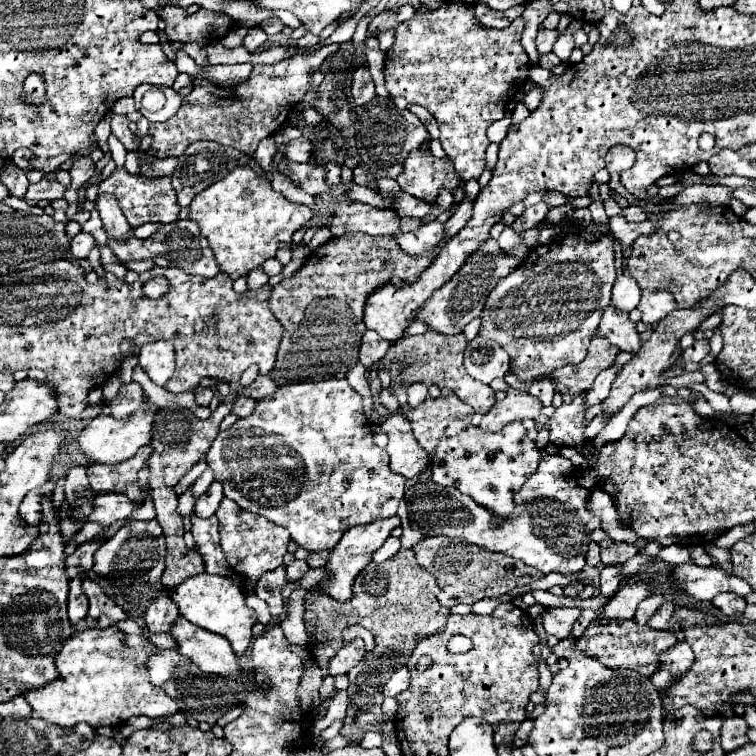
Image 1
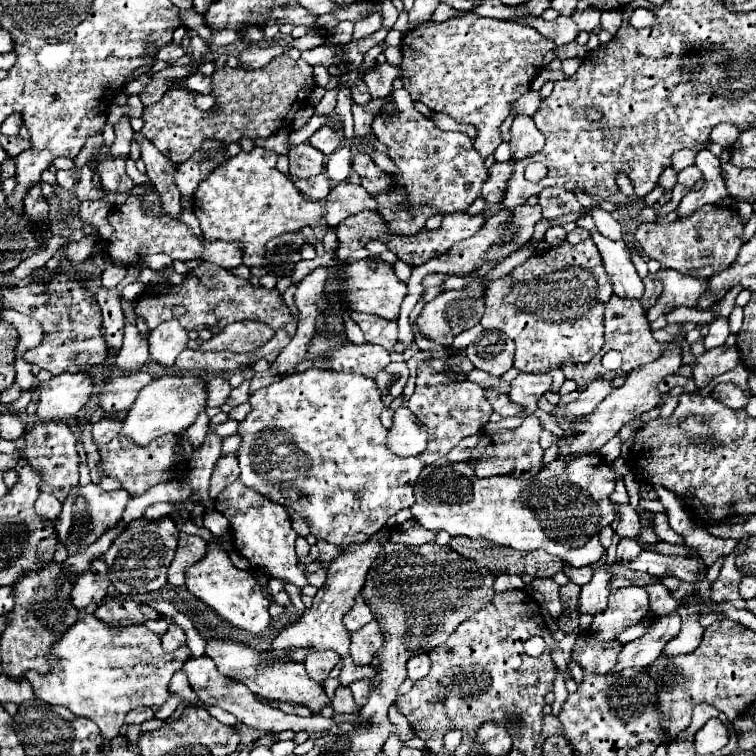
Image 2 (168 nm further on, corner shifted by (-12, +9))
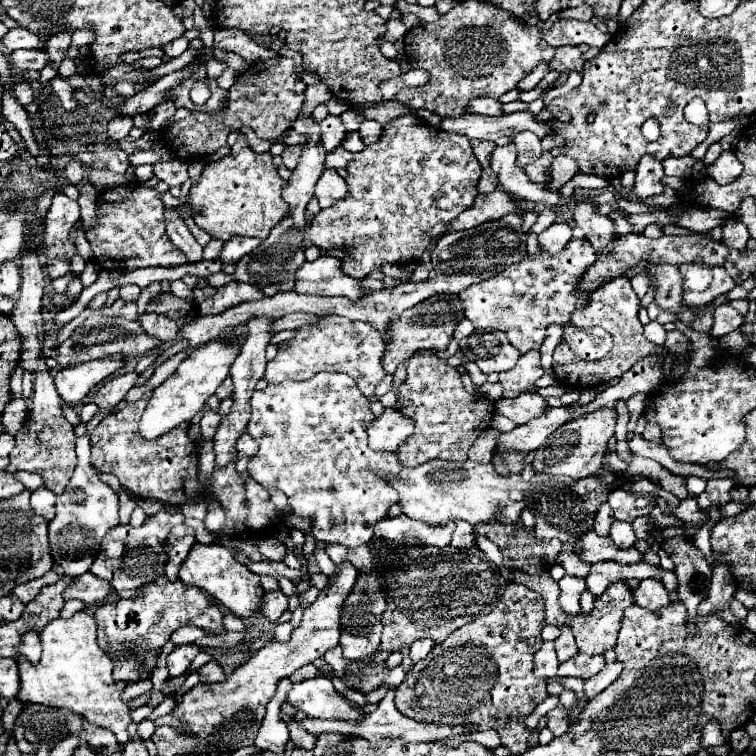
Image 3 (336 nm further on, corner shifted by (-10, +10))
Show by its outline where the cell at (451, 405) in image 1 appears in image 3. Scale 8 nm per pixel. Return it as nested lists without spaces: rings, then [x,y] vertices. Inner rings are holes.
[[[418,351],[406,363],[406,381],[398,387],[398,399],[394,409],[404,417],[410,417],[416,425],[412,437],[408,437],[400,451],[394,455],[404,467],[416,467],[430,459],[446,461],[466,461],[470,445],[478,439],[482,431],[490,427],[494,415],[494,403],[480,395],[472,395],[464,389],[460,373],[434,355],[434,351]]]

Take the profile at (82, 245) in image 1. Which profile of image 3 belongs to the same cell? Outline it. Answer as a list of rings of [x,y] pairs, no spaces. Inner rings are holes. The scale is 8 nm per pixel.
[[[56,259],[56,261],[48,261],[46,263],[46,273],[50,275],[50,279],[58,279],[58,277],[66,275],[68,271],[70,271],[70,263],[68,261]]]

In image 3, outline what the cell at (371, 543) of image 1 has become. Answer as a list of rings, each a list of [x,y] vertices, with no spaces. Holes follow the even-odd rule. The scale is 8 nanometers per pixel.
[[[340,563],[336,567],[336,573],[330,577],[328,585],[320,591],[316,601],[304,611],[304,619],[300,627],[294,629],[292,639],[288,643],[280,643],[276,639],[270,641],[248,663],[244,663],[232,675],[228,675],[224,683],[216,683],[216,685],[198,683],[196,687],[188,689],[180,697],[180,701],[168,715],[158,717],[154,723],[168,725],[176,729],[178,733],[208,739],[214,747],[218,747],[220,753],[254,745],[256,733],[266,713],[266,703],[276,693],[276,683],[284,677],[290,677],[296,669],[312,663],[314,659],[322,657],[326,651],[338,645],[340,609],[344,599],[352,591],[356,577],[358,577],[358,571],[354,567],[346,567],[346,563]]]

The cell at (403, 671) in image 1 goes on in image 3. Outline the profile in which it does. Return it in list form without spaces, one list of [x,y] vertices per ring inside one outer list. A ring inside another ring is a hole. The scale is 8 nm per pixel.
[[[418,639],[418,641],[414,641],[412,647],[410,647],[410,657],[412,657],[412,661],[418,663],[420,659],[424,659],[434,645],[436,645],[436,643],[434,643],[432,639]]]

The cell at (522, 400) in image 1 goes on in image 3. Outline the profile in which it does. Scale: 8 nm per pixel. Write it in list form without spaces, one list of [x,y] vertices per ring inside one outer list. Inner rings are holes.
[[[530,351],[520,355],[518,363],[510,371],[500,373],[500,385],[504,387],[502,397],[518,397],[524,391],[530,391],[534,387],[534,381],[542,377],[542,367],[540,367],[540,353]]]

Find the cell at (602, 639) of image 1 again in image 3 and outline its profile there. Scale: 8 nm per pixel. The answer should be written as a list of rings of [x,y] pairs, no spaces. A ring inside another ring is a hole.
[[[578,653],[576,657],[568,659],[558,667],[558,677],[578,677],[582,681],[594,677],[604,669],[604,657],[602,655],[584,655]]]

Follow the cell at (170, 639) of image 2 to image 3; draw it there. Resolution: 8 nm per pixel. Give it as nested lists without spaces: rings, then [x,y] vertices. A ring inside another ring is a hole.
[[[180,645],[176,647],[170,655],[168,655],[168,671],[170,671],[170,677],[180,677],[180,675],[186,675],[190,663],[194,661],[194,657],[198,655],[198,647],[194,645]]]

